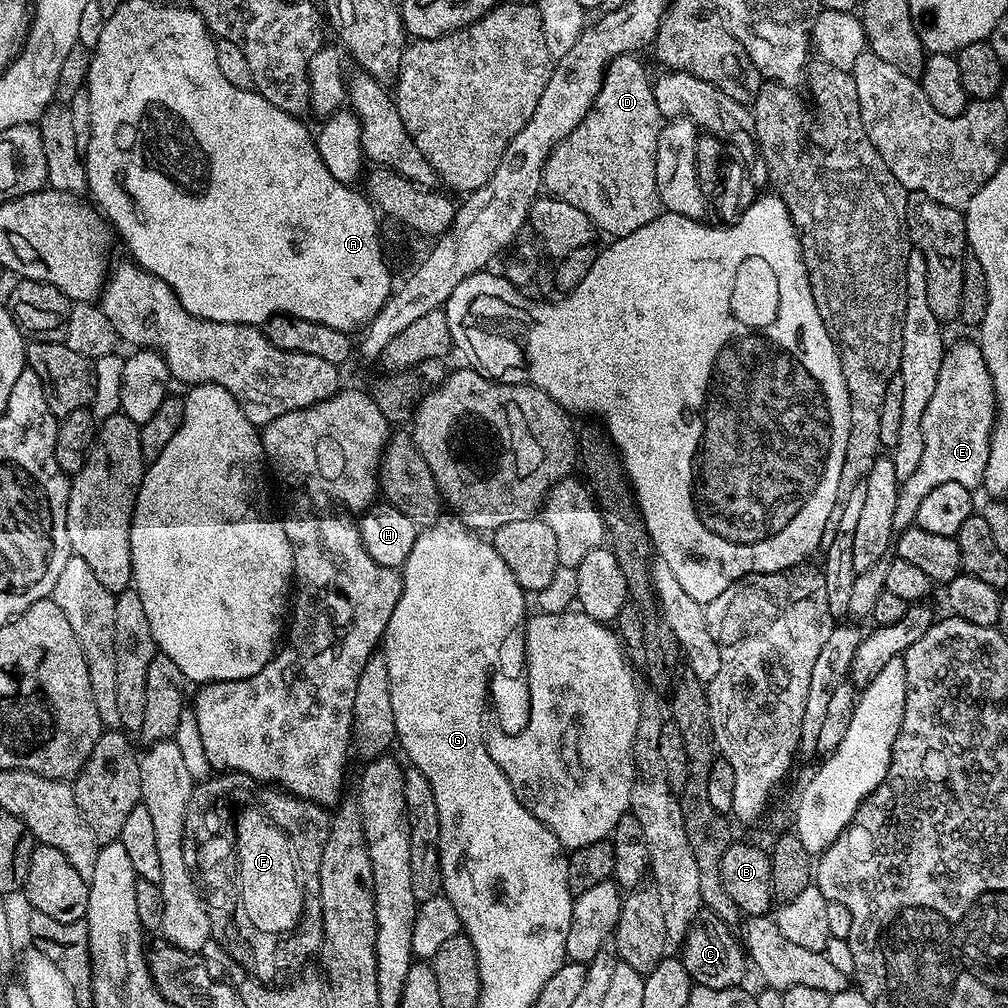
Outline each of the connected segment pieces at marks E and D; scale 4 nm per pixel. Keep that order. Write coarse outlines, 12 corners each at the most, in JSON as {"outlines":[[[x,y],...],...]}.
{"outlines":[[[979,343],[945,351],[896,534],[934,486],[983,485],[996,395]],[[639,55],[613,60],[544,167],[612,238],[662,211],[662,117]]]}

